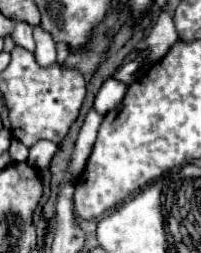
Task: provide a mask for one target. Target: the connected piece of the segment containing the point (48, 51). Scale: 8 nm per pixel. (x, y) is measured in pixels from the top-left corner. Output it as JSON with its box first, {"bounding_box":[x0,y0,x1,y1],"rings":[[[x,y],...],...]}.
{"bounding_box":[33,27,57,67],"rings":[[[35,27],[33,31],[35,35],[35,43],[37,43],[37,49],[35,49],[35,59],[41,67],[51,67],[55,63],[55,55],[57,55],[57,49],[55,49],[55,41],[51,39],[51,35],[47,35],[41,27]]]}

